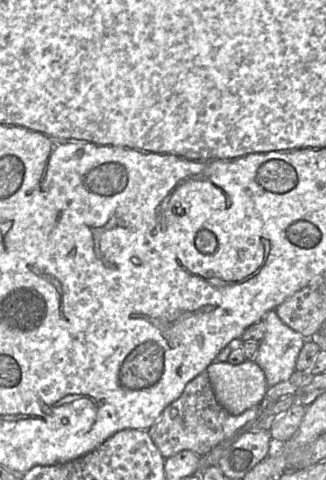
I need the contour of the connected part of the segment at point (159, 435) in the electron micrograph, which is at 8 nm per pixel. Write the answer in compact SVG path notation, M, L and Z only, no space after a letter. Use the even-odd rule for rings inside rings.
M205 370L187 383L181 396L164 409L156 423L147 431L164 459L183 450L191 450L203 456L219 443L235 437L258 414L259 404L240 415L227 412L216 400Z

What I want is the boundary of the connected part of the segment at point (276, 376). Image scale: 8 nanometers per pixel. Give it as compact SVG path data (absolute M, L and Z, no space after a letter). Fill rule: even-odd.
M275 309L267 312L261 320L266 331L254 361L263 370L267 385L271 387L291 376L306 339L288 327Z

